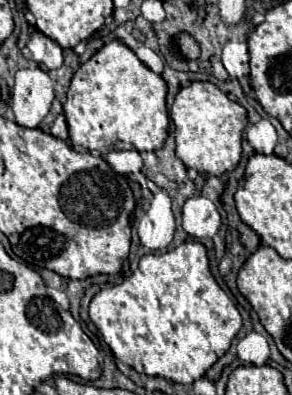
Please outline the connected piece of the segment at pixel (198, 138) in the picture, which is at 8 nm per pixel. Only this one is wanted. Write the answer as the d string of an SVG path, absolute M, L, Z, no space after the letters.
M193 81L191 85L183 87L173 101L171 117L175 123L177 157L185 167L217 177L237 167L243 153L241 135L247 125L247 111L219 91L217 85L209 81Z

